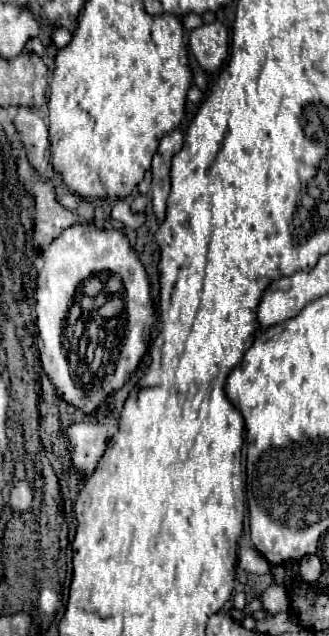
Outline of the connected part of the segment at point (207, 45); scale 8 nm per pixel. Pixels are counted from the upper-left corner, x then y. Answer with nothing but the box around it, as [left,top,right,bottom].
[189,22,229,72]

